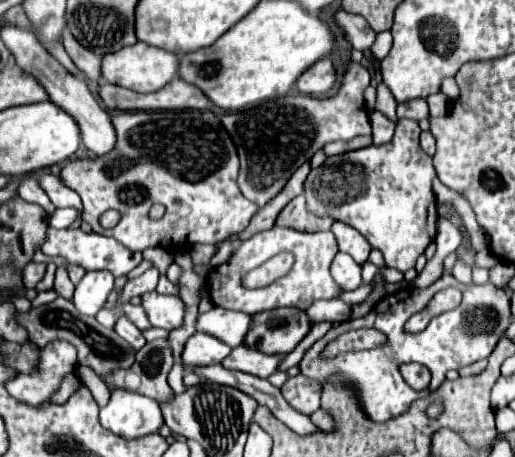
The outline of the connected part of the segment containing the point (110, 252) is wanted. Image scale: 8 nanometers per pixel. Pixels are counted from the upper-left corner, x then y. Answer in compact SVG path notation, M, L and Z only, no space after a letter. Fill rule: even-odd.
M48 227L46 239L42 243L42 253L44 255L50 255L50 257L58 257L60 255L70 265L78 265L84 271L100 271L100 269L106 269L114 277L126 275L128 271L132 271L142 261L142 255L140 253L128 251L116 239L98 235L98 233L84 233L82 229L54 229L54 227Z

